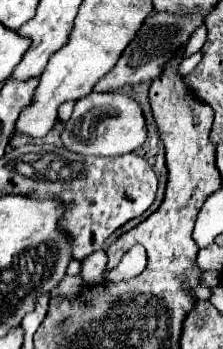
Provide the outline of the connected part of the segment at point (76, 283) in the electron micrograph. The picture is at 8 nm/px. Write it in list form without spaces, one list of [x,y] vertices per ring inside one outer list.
[[[64,277],[50,293],[56,297],[76,297],[78,291],[82,291],[82,285],[86,285],[82,277]]]

